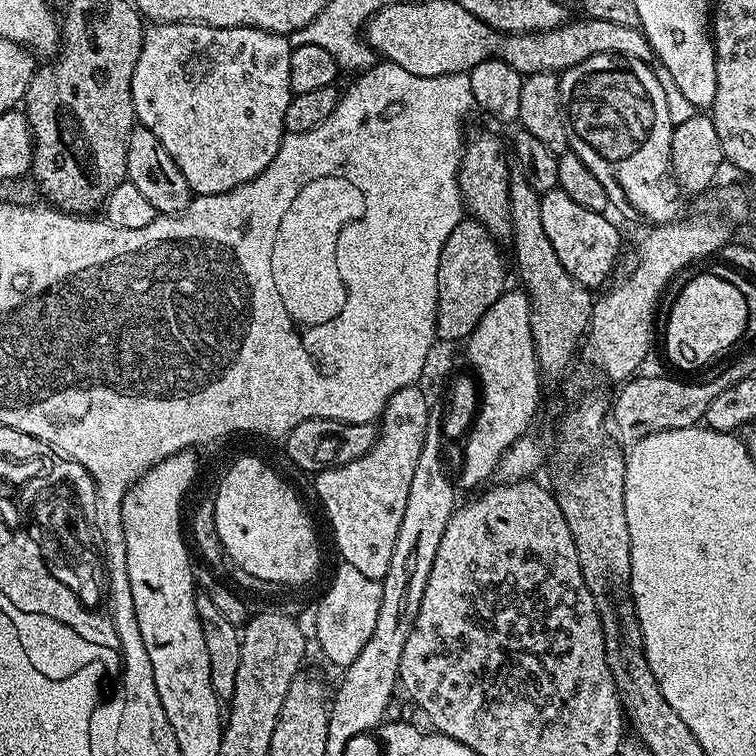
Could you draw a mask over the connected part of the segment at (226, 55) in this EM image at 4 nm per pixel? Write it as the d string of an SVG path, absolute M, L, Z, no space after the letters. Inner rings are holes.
M174 22L173 24L153 23L144 33L142 54L138 54L138 62L134 66L132 79L132 101L136 111L136 119L143 127L158 138L160 146L174 158L174 162L182 170L182 178L192 188L196 196L209 196L210 194L226 194L246 182L250 182L278 154L278 146L285 138L284 119L286 106L290 106L294 95L290 86L290 54L292 47L287 36L279 36L276 32L267 32L261 28L215 28L209 24L191 24L190 22Z

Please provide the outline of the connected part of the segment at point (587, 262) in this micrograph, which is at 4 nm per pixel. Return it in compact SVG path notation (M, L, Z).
M559 186L541 195L540 209L542 226L546 226L546 235L554 245L558 262L566 266L566 274L589 290L596 290L599 284L606 283L620 256L620 232L607 220L609 217L602 212L586 210L586 206L578 206L578 202Z

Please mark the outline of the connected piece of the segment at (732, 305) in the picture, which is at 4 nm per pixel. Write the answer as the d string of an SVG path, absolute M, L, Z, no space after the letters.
M696 276L677 294L668 321L665 324L663 321L664 352L676 368L700 368L731 344L738 343L740 335L743 337L747 330L748 311L742 293L717 276Z

